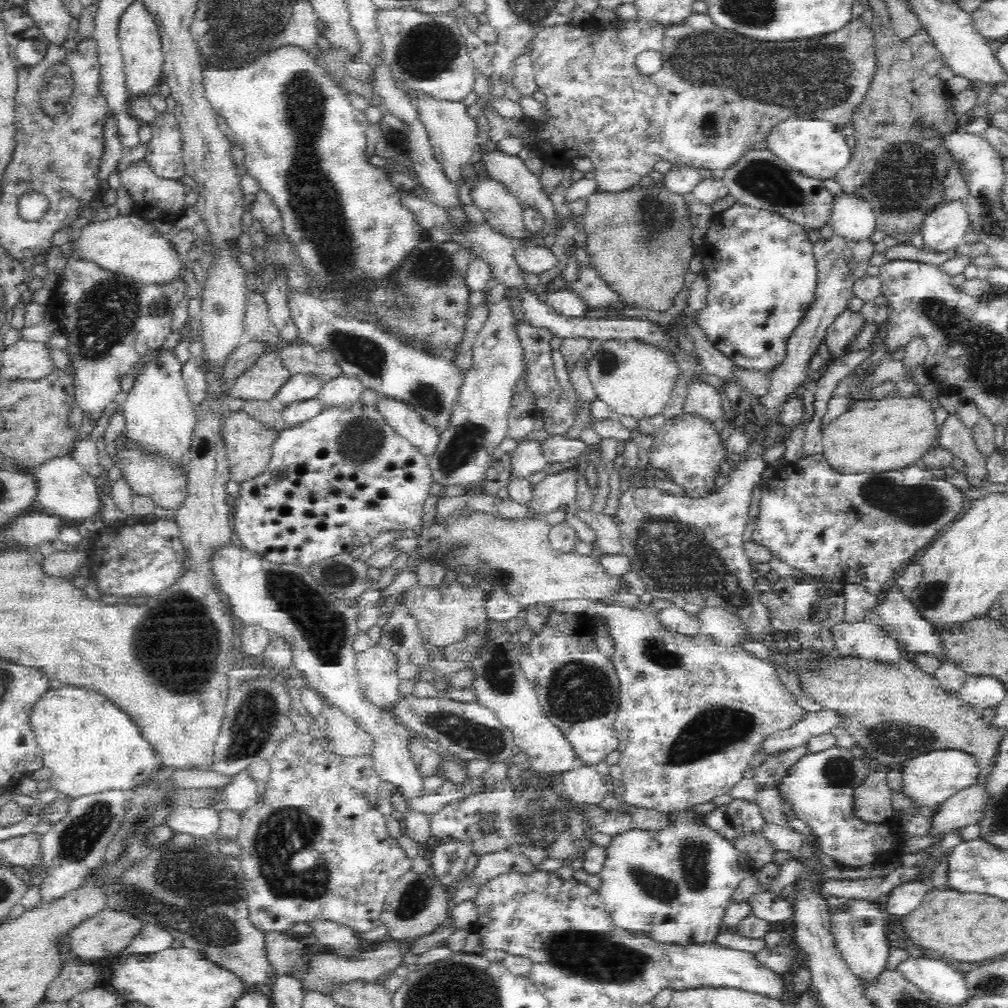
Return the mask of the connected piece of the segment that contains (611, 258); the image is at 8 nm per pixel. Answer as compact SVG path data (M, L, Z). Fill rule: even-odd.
M638 184L615 193L597 191L585 200L586 206L579 216L579 221L586 233L585 251L588 253L591 265L596 269L598 276L620 297L620 300L628 308L640 308L640 310L648 310L648 312L666 312L666 310L670 310L672 306L675 306L674 298L682 290L685 290L684 276L690 272L690 262L694 258L694 247L696 247L692 242L692 213L690 213L692 200L691 196L672 192L666 186L640 186Z

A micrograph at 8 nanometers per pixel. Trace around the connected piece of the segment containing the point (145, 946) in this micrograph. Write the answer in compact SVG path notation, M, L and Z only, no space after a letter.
M147 924L146 928L123 950L126 955L150 955L171 948L174 938L170 932L158 926Z

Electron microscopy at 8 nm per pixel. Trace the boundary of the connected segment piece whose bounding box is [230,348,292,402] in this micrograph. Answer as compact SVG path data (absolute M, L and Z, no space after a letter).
M268 348L260 361L234 382L230 388L231 398L274 402L282 386L285 386L292 376L278 351Z

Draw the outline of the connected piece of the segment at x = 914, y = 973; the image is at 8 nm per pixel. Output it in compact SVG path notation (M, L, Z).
M908 955L908 958L904 958L895 969L896 974L899 974L899 977L904 980L904 983L916 987L924 997L935 1002L956 1006L956 1004L968 1000L965 976L962 976L960 972L956 972L950 964L942 962L942 960Z

